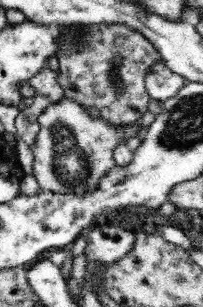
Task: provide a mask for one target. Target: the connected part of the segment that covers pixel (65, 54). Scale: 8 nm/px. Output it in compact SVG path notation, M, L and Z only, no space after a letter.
M126 23L64 26L55 54L60 71L57 80L64 95L96 107L103 118L114 124L142 119L151 98L146 91L146 75L154 65L164 62L152 40Z

